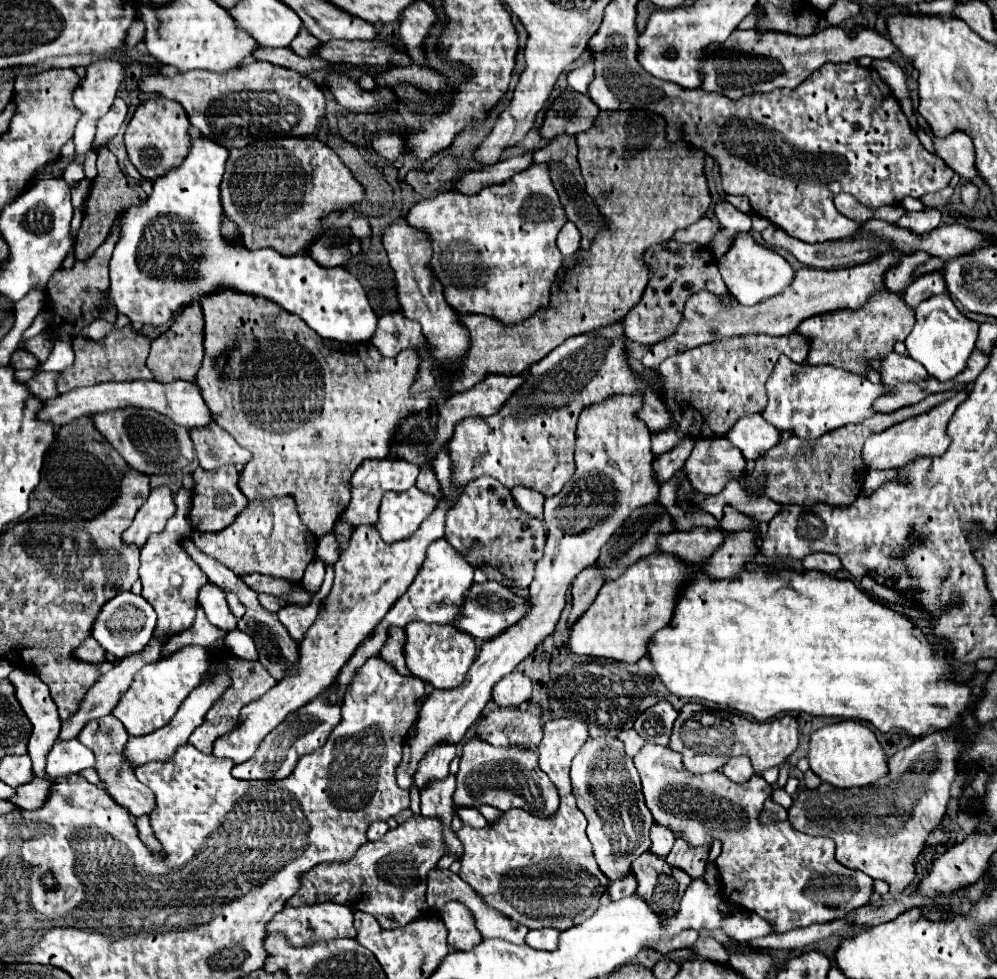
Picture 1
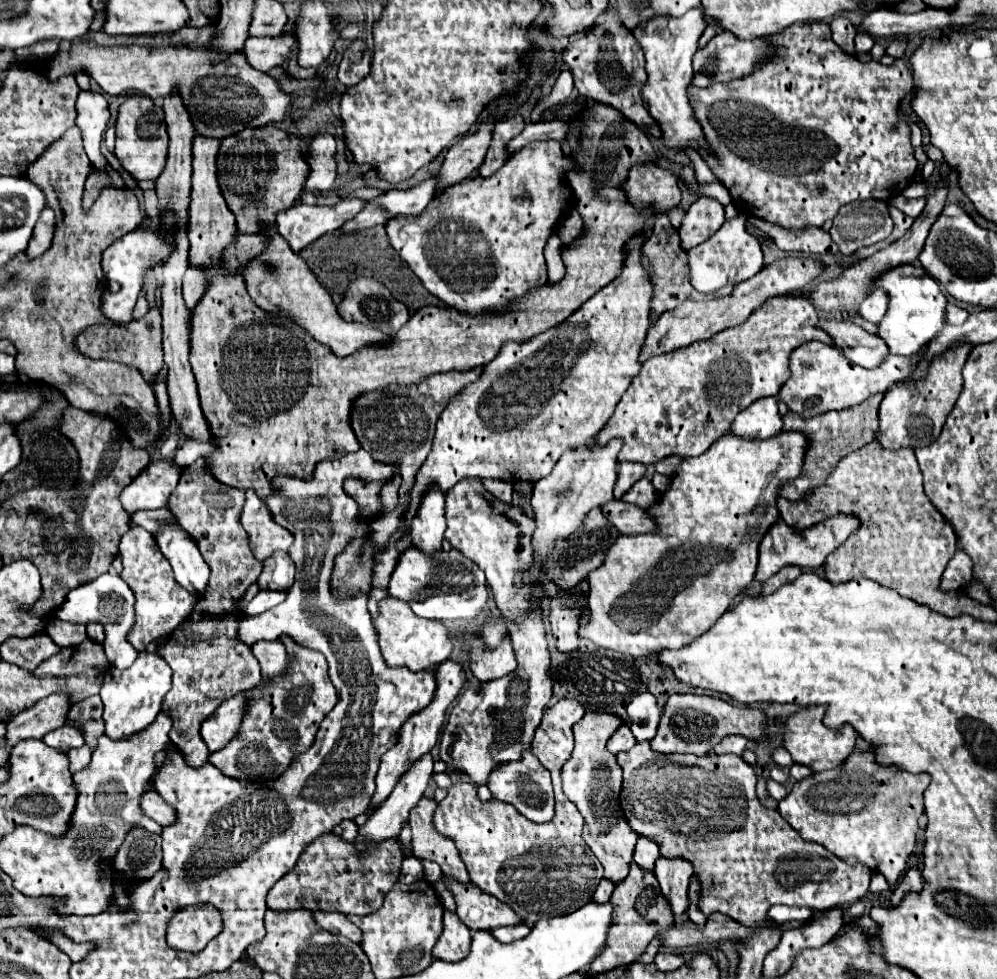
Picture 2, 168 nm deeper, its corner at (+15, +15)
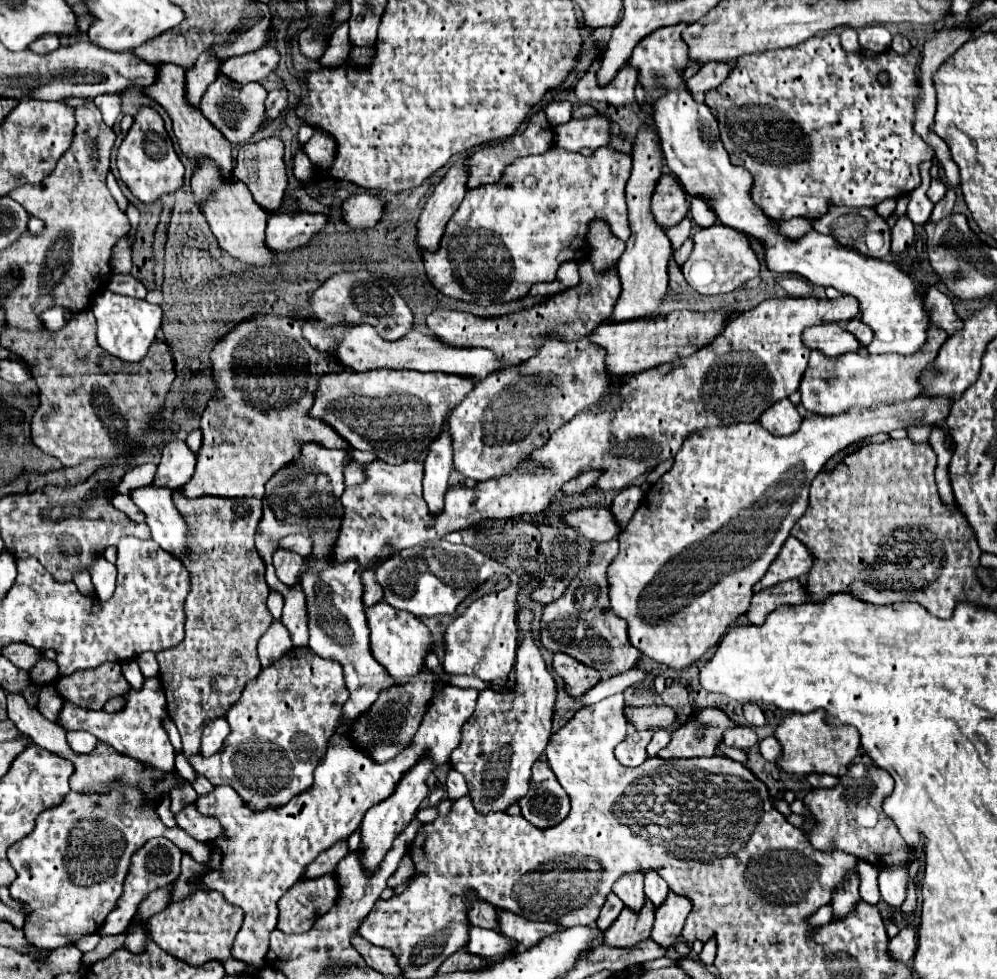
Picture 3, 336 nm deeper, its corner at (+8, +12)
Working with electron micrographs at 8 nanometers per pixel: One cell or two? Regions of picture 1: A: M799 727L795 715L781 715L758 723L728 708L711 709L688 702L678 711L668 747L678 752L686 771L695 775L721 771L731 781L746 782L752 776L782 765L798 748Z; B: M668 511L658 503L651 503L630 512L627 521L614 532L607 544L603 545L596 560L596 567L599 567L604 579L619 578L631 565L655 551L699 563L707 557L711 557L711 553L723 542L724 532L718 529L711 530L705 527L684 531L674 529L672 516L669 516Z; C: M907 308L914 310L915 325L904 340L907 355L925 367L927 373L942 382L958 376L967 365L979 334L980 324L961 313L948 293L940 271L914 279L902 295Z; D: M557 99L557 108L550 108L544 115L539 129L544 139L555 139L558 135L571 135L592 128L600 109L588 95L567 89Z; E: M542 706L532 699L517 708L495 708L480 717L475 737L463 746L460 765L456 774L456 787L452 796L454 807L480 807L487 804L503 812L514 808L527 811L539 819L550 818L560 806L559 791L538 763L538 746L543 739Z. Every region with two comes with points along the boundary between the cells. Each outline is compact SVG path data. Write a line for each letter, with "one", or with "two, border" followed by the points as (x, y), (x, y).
A: two, border (722, 769), (734, 755), (744, 754), (750, 760), (753, 771), (756, 774)
B: two, border (673, 529), (662, 532), (657, 537), (658, 550)
C: two, border (947, 292), (927, 296), (914, 310)
D: one
E: two, border (474, 738), (488, 742), (492, 746), (515, 746), (521, 750), (536, 752)

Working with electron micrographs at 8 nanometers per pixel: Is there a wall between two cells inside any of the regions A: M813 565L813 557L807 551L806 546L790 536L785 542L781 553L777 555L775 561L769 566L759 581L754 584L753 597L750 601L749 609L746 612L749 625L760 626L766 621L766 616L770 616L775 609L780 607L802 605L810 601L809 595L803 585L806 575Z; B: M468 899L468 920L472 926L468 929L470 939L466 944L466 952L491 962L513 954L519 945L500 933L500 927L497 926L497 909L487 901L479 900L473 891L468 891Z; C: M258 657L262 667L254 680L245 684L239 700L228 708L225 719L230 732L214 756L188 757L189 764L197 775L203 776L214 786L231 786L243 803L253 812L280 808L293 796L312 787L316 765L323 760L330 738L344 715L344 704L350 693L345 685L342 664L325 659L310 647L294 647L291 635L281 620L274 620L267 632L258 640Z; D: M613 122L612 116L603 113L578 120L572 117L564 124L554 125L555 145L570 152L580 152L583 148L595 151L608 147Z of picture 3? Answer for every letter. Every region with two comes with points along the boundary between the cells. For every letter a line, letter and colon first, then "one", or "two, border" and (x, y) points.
A: two, border (801, 580), (787, 579), (754, 593)
B: two, border (472, 925), (493, 929), (499, 933)
C: two, border (294, 647), (278, 658), (262, 668)
D: one

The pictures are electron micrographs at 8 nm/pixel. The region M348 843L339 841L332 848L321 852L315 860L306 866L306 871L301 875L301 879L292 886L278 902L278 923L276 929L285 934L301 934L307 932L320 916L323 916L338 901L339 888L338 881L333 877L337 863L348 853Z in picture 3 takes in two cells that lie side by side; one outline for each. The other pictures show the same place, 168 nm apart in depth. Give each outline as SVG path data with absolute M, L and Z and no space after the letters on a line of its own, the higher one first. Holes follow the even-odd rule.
M339 841L332 848L321 852L315 860L306 866L306 871L301 875L301 879L316 880L316 877L332 874L337 863L347 855L347 845L346 841Z
M332 874L316 877L316 880L300 879L278 902L278 923L276 929L285 934L307 932L320 916L323 916L338 901L338 881Z

